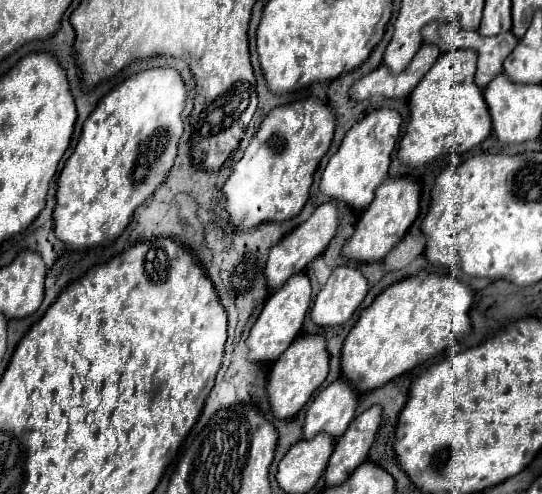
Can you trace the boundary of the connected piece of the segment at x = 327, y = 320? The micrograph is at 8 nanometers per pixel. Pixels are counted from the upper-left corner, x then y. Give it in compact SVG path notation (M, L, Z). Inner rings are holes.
M336 267L314 299L310 311L312 323L318 327L334 327L346 323L368 293L368 281L358 269Z

